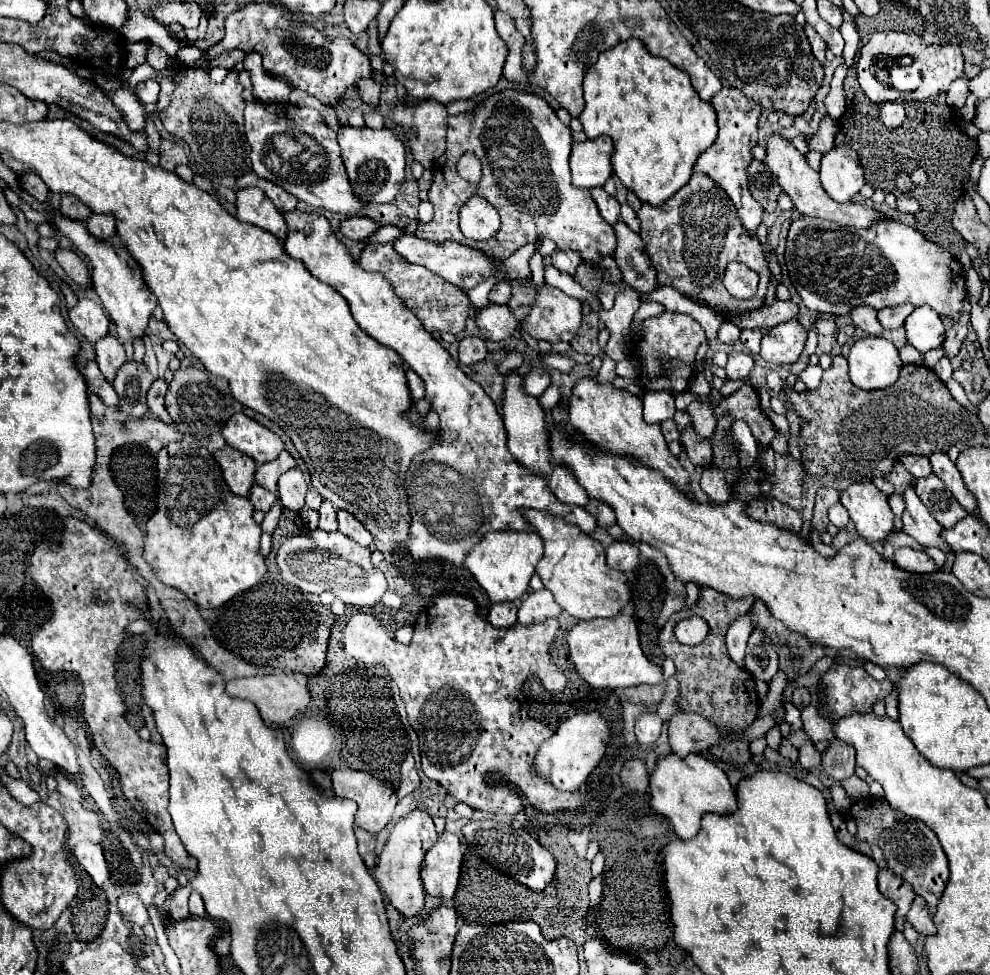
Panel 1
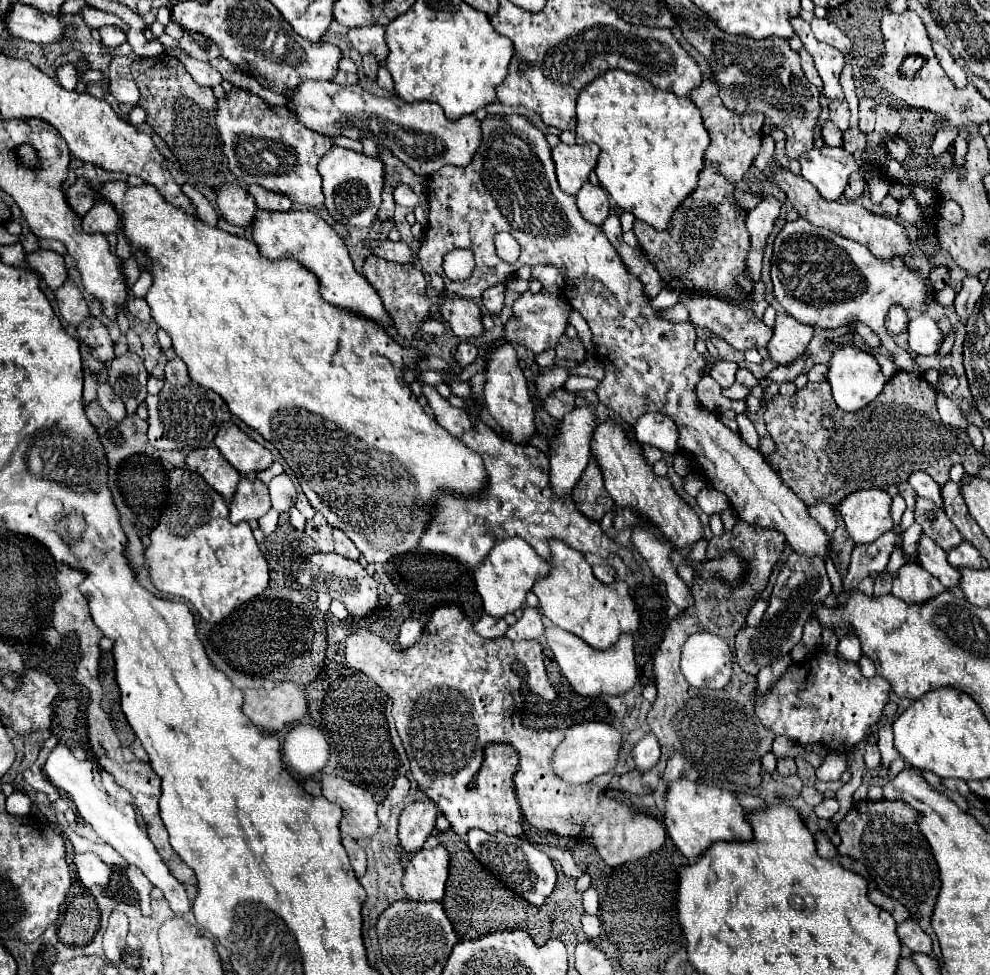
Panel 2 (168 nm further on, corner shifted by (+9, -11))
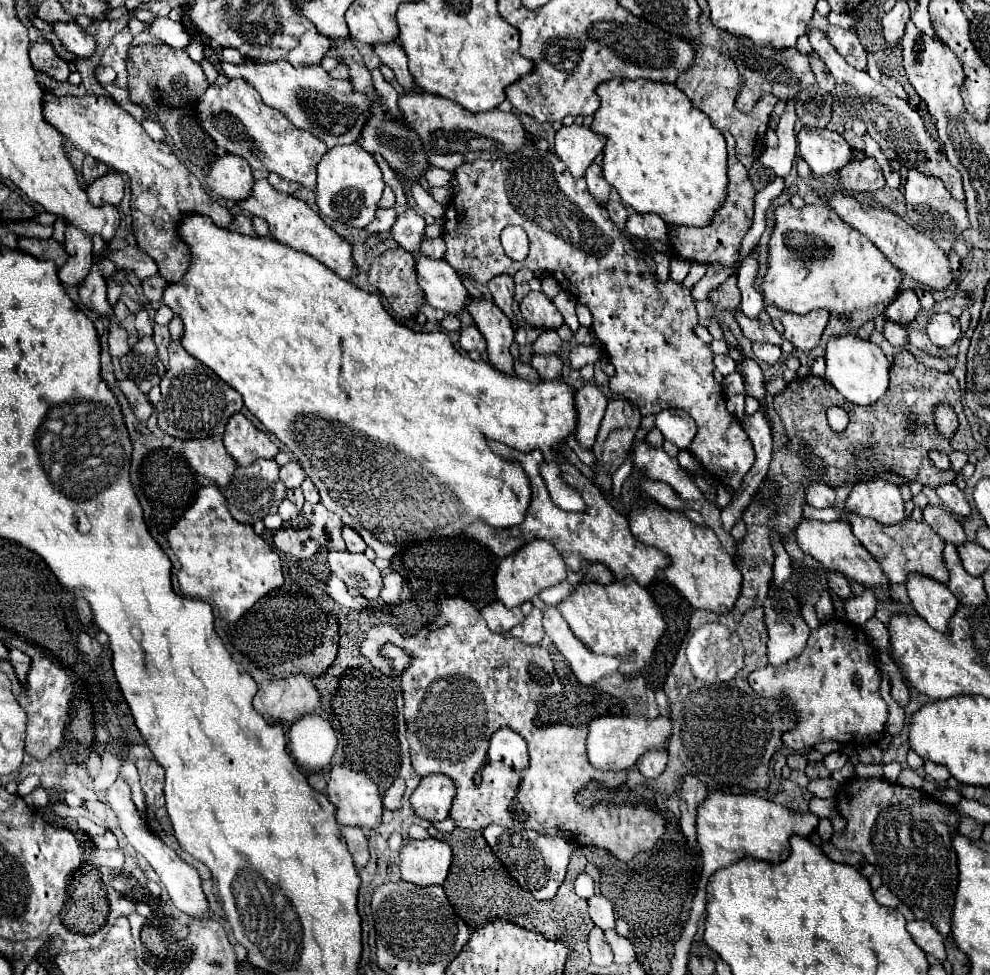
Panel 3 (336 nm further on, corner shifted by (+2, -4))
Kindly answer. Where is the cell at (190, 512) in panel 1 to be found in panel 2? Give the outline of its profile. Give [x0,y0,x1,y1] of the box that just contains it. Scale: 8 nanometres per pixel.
[147,469,269,623]

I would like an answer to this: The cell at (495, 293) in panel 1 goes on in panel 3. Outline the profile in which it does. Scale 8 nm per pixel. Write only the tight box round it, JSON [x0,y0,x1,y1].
[488,276,519,331]

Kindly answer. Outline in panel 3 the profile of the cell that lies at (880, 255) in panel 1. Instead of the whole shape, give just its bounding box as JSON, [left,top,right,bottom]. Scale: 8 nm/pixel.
[762,204,902,314]

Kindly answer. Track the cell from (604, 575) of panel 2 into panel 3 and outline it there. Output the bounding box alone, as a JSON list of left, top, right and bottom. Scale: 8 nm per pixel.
[584,562,614,584]

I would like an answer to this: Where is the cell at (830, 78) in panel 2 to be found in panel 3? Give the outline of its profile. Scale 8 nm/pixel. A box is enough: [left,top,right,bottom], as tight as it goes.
[808,28,964,202]

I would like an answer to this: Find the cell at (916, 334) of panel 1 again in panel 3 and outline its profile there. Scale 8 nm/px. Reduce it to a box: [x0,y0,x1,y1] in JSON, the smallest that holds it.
[926,312,960,348]

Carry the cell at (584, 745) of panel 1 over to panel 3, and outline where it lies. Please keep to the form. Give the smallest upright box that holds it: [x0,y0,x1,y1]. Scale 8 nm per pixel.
[586,690,670,770]

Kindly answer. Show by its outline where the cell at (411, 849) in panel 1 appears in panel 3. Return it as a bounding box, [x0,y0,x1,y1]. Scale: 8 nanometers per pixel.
[410,774,456,822]

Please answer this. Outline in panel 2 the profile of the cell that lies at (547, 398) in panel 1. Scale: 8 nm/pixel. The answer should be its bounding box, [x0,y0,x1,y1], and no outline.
[565,375,593,393]

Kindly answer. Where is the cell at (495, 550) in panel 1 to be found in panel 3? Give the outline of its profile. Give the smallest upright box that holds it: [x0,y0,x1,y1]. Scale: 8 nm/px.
[494,540,566,608]

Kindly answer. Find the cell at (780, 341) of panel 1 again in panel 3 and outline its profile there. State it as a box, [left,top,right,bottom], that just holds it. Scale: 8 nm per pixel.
[766,304,830,352]

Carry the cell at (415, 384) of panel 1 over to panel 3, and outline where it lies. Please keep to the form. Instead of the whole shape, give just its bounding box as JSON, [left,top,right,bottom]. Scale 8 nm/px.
[520,292,564,330]

